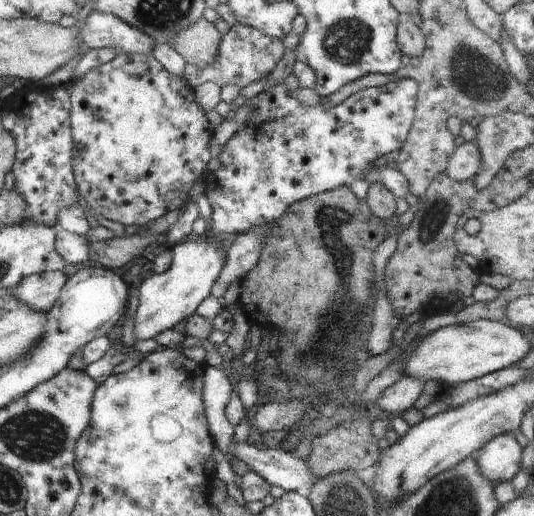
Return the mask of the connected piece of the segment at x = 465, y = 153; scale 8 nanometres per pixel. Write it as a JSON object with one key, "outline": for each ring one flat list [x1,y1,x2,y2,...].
{"outline":[[465,142,454,149,454,154,450,156,446,174,454,180,464,181,473,179,479,173,480,154,478,144]]}

